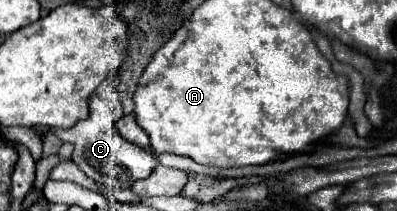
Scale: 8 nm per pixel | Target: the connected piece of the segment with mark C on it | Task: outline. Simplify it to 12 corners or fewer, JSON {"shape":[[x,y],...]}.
{"shape":[[102,93],[90,117],[54,133],[96,183],[132,187],[158,165],[116,129]]}

